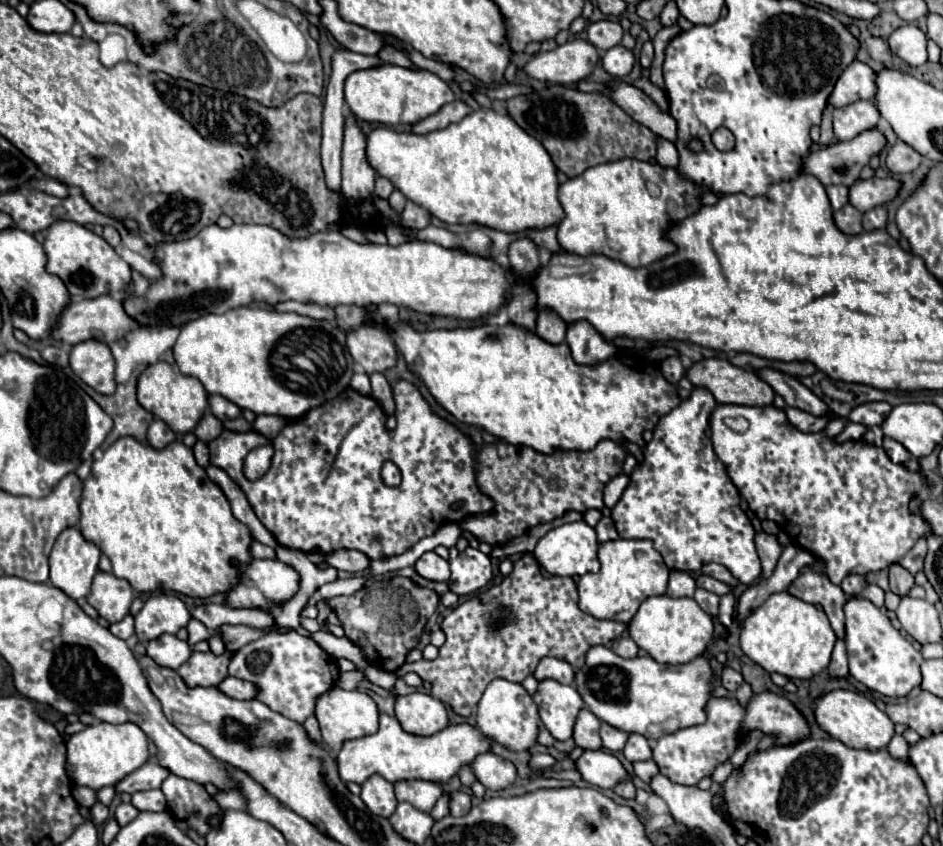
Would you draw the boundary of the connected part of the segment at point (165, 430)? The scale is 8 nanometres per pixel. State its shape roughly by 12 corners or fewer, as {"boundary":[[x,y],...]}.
{"boundary":[[163,422],[149,426],[147,442],[165,448],[177,434]]}

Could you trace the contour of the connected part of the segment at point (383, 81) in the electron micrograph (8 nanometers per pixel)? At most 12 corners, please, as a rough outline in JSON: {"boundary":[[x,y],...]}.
{"boundary":[[355,70],[345,104],[371,124],[415,124],[453,102],[429,70]]}

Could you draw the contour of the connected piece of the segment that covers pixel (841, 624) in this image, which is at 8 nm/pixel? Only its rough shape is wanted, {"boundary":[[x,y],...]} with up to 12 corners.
{"boundary":[[803,566],[787,592],[825,610],[845,636],[845,592],[829,576]]}

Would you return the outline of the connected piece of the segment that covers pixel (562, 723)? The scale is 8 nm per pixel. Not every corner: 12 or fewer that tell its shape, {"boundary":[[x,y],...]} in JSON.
{"boundary":[[539,682],[533,700],[555,740],[573,736],[577,690]]}

